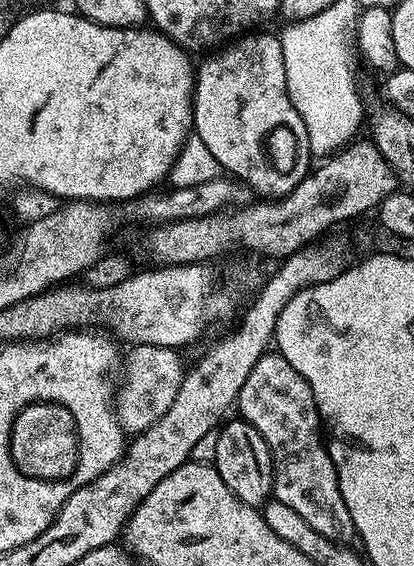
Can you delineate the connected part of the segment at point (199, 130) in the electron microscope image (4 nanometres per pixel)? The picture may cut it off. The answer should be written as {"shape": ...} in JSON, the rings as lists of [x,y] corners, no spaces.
{"shape":[[[264,30],[225,43],[198,64],[192,85],[192,128],[225,173],[247,184],[257,197],[279,198],[308,175],[310,147],[307,128],[290,102],[280,37],[260,31]]]}

